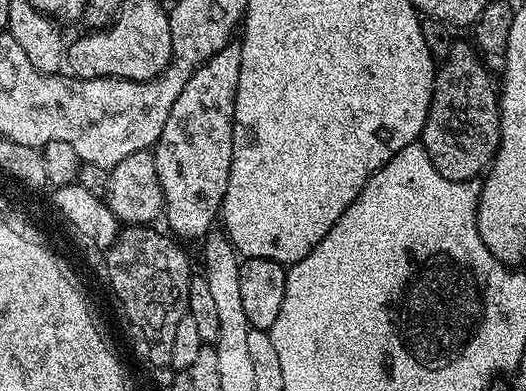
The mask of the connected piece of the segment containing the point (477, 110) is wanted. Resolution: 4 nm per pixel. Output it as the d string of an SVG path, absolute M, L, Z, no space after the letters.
M452 42L450 53L438 64L421 136L437 173L458 183L478 180L490 167L499 147L497 83L491 80L480 52L467 43Z

